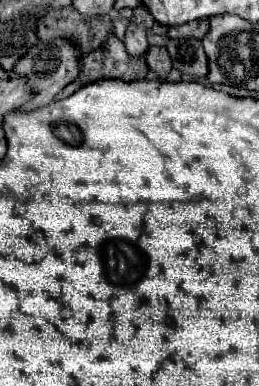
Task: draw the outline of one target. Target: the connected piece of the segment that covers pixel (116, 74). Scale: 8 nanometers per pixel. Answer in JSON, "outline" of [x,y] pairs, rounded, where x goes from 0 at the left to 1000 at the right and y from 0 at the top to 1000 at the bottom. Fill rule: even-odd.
{"outline":[[[417,91],[417,106],[386,127],[317,148],[317,184],[301,205],[286,205],[286,215],[263,215],[224,241],[224,256],[247,256],[293,241],[309,225],[378,205],[510,210],[510,205],[556,205],[564,189],[571,189],[564,153],[548,142],[502,142],[456,96]]]}

